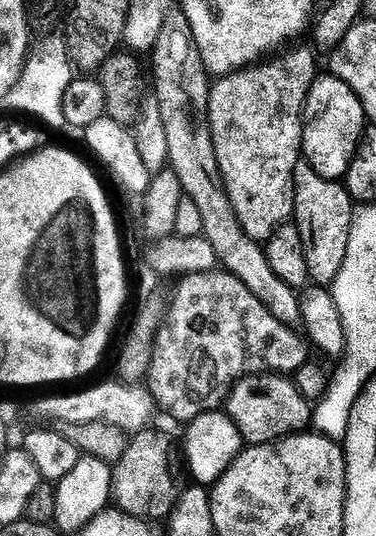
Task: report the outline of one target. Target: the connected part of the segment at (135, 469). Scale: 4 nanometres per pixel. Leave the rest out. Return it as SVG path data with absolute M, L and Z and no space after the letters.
M147 428L137 431L127 441L126 450L120 456L118 462L113 463L112 502L117 509L131 514L137 518L146 518L153 512L154 506L158 506L170 494L170 466L166 463L166 438L155 428Z

